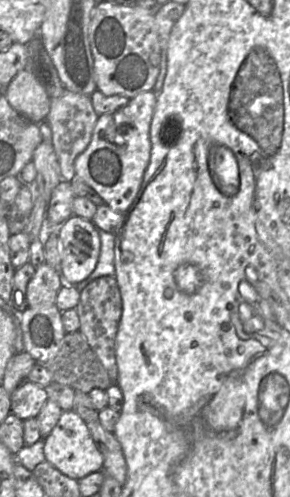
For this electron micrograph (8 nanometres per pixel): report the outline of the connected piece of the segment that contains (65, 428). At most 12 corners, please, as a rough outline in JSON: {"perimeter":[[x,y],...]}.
{"perimeter":[[64,410],[44,440],[45,460],[79,480],[103,469],[85,421]]}

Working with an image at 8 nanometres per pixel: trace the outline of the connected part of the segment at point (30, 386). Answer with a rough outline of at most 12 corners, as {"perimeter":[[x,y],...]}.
{"perimeter":[[23,380],[10,394],[11,413],[36,417],[48,399],[41,385]]}

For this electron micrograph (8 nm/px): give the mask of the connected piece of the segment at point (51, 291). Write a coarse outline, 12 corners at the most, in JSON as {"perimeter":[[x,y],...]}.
{"perimeter":[[44,262],[28,283],[29,307],[56,304],[60,273]]}

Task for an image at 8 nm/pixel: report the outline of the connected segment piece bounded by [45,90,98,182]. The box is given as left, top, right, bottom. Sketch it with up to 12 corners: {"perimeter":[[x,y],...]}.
{"perimeter":[[65,90],[45,120],[62,180],[90,143],[98,115],[89,96]]}

